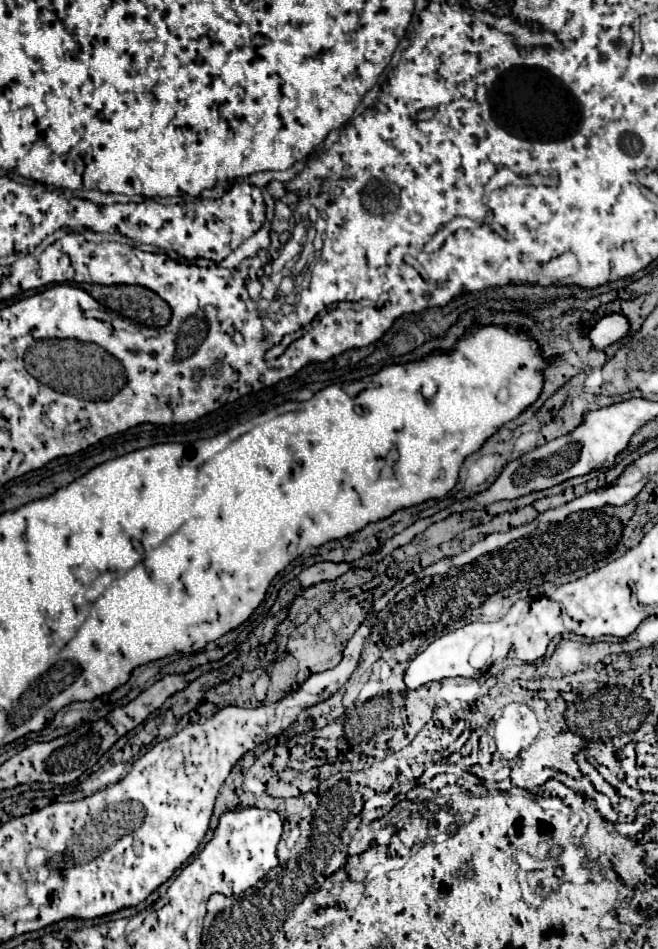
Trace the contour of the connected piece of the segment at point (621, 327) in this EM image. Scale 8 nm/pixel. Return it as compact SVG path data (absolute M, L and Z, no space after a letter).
M606 315L604 319L600 319L590 331L588 331L588 337L590 341L594 343L596 349L604 349L608 345L612 345L614 341L622 339L626 333L628 333L628 319L622 317L622 315Z

